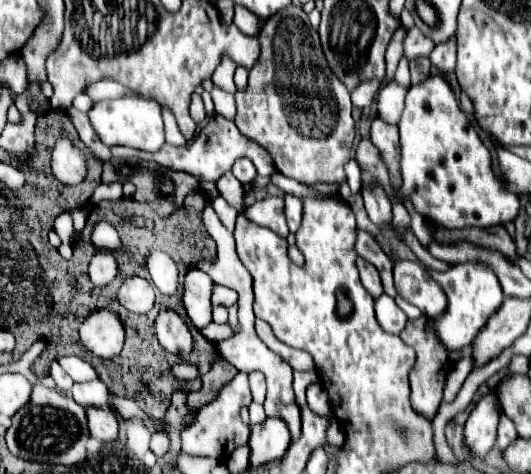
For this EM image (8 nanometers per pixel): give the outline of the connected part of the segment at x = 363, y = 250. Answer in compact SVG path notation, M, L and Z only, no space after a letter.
M357 229L355 231L355 249L357 253L367 259L369 263L373 263L381 275L381 283L383 283L383 289L389 297L395 297L395 287L393 287L393 261L387 257L387 253L381 249L381 245L367 233L367 231L361 231Z

